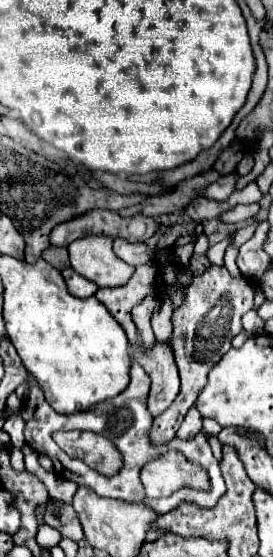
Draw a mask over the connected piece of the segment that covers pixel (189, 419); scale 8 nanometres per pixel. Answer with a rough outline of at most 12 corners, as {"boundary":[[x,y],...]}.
{"boundary":[[188,410],[176,438],[190,440],[202,430],[202,414]]}

